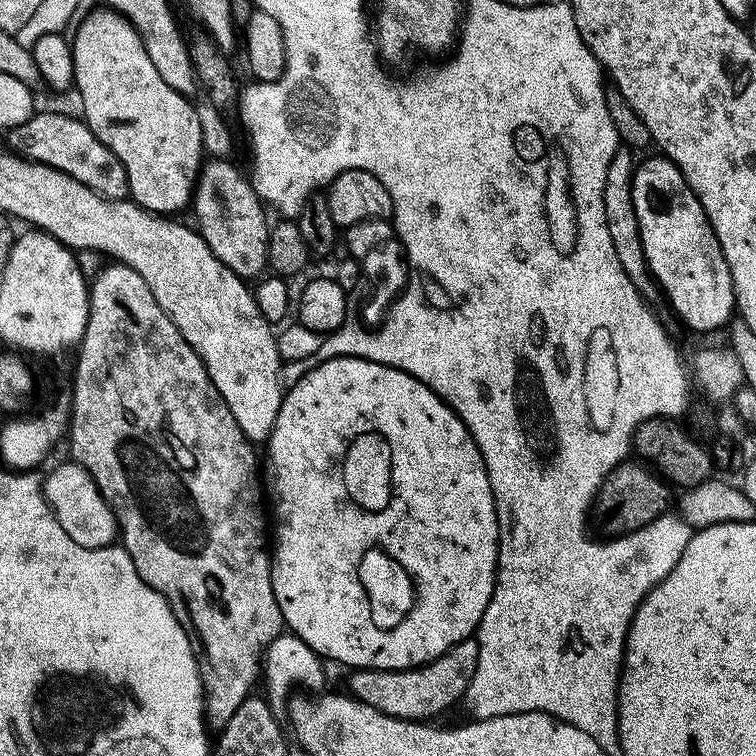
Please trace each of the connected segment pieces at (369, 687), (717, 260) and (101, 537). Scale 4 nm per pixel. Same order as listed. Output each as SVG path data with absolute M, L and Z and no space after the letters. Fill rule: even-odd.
M469 638L455 644L428 664L416 668L358 668L351 673L347 691L366 706L374 706L382 714L390 714L403 720L427 721L428 716L444 712L452 703L459 701L468 691L468 683L474 678L478 662L478 644Z
M655 155L649 160L641 159L632 176L640 248L677 318L696 332L712 332L734 316L737 303L732 275L716 235L704 217L704 209L693 202L696 195L680 168L667 156Z
M75 462L60 464L47 477L42 480L42 491L48 507L56 516L56 524L62 526L66 534L74 542L78 542L80 548L106 548L117 539L118 529L116 519L110 510L110 506L102 498L94 478L86 469Z

